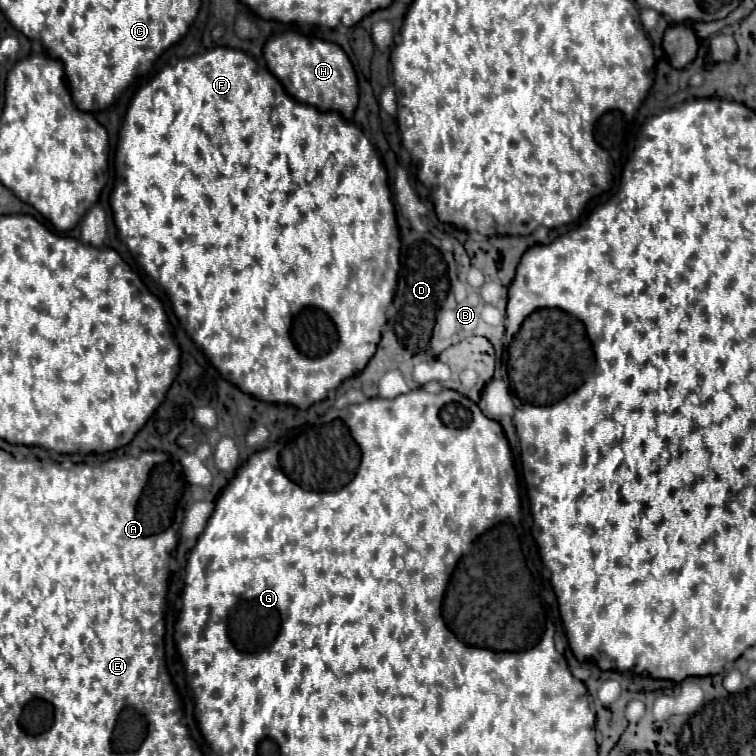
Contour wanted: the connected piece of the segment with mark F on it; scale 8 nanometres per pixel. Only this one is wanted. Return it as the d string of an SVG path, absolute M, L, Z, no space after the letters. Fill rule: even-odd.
M219 46L185 58L175 66L166 66L138 89L119 132L115 178L115 190L111 192L109 202L119 238L137 258L137 264L167 290L181 326L205 352L223 380L257 400L307 410L315 402L325 400L341 382L359 374L367 366L381 338L385 310L393 300L401 242L391 192L387 188L387 172L373 150L373 144L357 126L345 122L335 112L321 114L313 106L295 102L285 94L277 78L273 78L267 68L261 68L251 56L241 50ZM305 308L313 308L313 314L299 314Z

